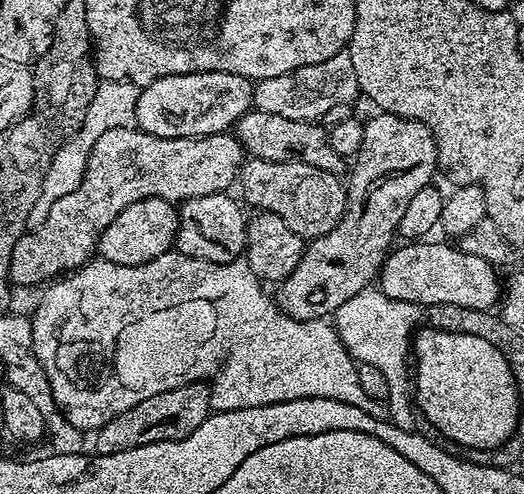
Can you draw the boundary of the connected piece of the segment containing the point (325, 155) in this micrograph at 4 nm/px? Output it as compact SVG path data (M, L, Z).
M250 109L242 119L237 120L235 134L241 142L241 148L255 159L280 163L306 163L315 165L315 169L334 173L341 173L341 170L344 172L347 167L346 160L331 145L328 130L317 121L292 120L276 113Z

